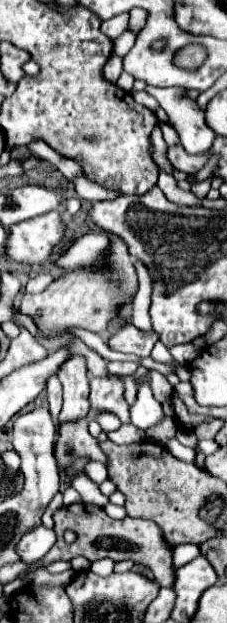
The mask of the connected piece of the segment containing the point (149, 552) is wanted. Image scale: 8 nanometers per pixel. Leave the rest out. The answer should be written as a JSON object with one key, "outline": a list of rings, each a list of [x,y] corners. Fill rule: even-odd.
{"outline":[[[71,504],[71,506],[55,512],[55,532],[57,532],[57,542],[51,550],[42,559],[32,563],[29,570],[22,572],[18,577],[25,578],[27,574],[34,572],[41,566],[47,566],[49,562],[55,562],[55,560],[69,561],[75,556],[85,556],[89,562],[95,562],[101,558],[111,558],[115,562],[133,560],[137,564],[145,564],[147,568],[153,570],[159,586],[171,586],[171,580],[175,576],[171,550],[167,548],[167,544],[163,544],[159,526],[151,520],[141,520],[141,518],[113,520],[99,506]],[[65,530],[77,532],[77,540],[73,544],[65,544],[65,540],[63,540]]]}

